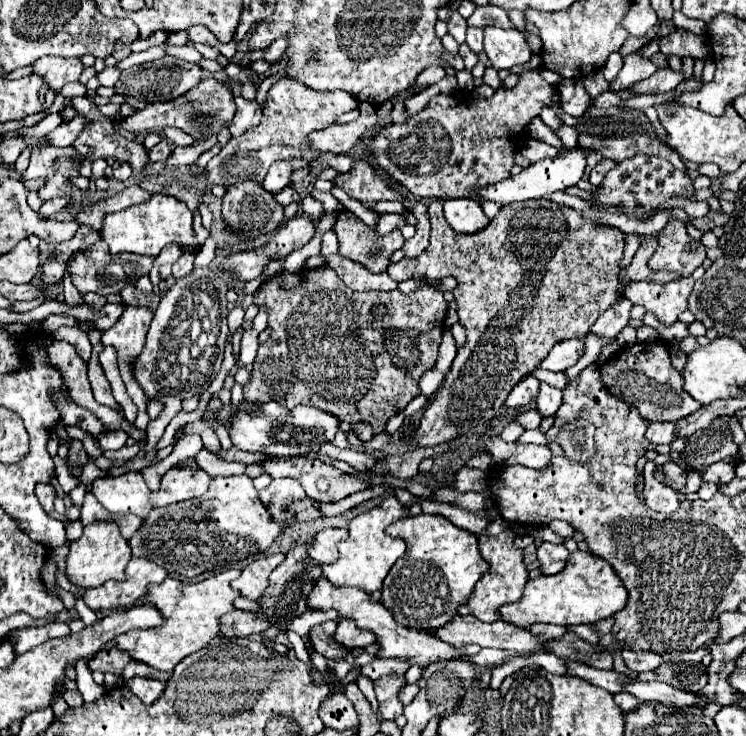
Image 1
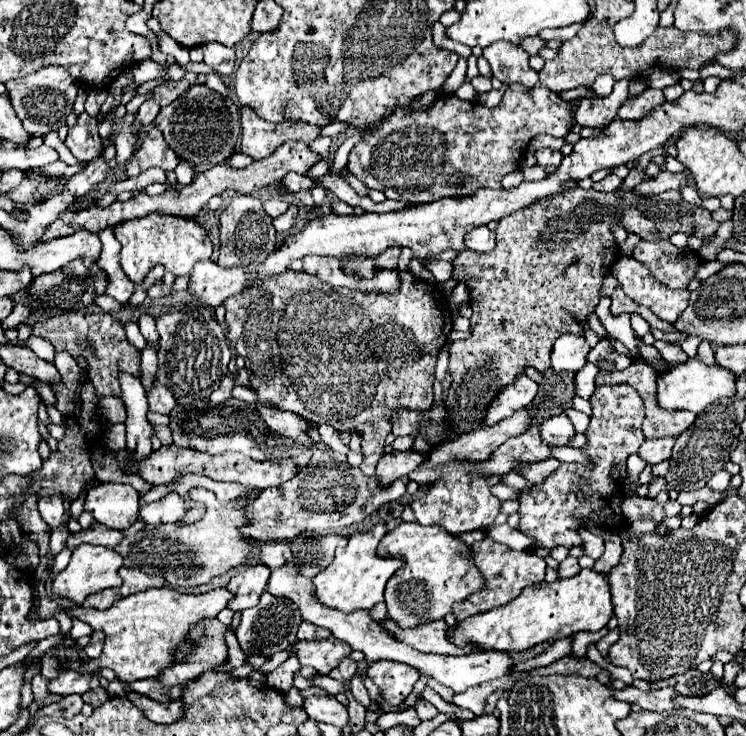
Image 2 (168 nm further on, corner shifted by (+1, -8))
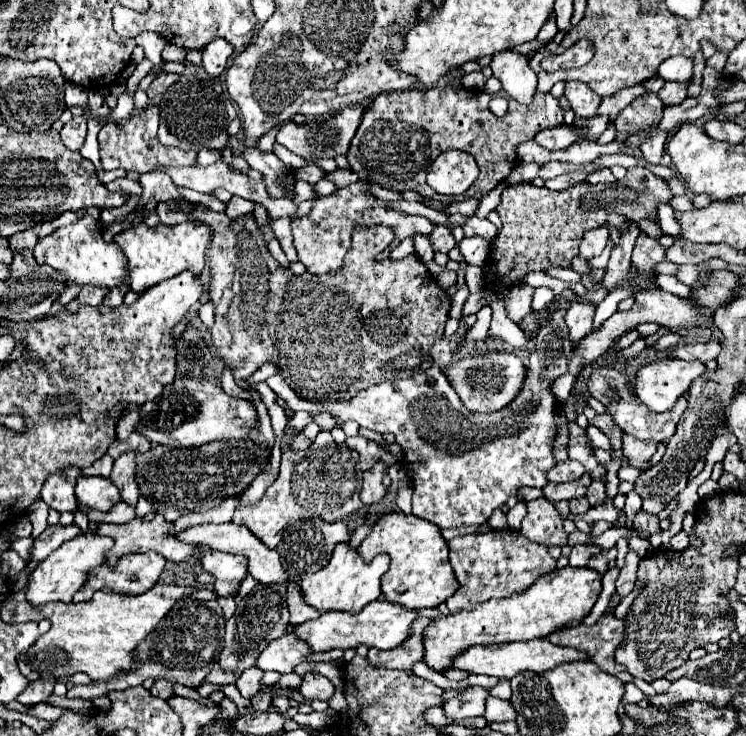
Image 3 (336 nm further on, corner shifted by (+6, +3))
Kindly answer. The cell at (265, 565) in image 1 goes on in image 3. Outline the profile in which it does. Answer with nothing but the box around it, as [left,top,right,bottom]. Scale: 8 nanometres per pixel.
[200,551,248,597]

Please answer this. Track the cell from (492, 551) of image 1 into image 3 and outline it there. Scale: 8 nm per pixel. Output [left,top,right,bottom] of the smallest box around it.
[446,529,556,613]

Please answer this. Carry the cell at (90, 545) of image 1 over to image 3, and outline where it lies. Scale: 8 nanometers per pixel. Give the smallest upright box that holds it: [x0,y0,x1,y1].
[28,533,114,605]

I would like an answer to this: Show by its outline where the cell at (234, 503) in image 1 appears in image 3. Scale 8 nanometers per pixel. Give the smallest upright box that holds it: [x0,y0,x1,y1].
[98,513,200,565]

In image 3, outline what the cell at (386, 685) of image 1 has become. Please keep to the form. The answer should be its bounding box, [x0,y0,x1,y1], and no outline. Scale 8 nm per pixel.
[368,617,430,671]

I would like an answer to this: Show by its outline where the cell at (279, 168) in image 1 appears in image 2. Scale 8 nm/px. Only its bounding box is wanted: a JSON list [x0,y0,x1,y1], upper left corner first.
[281,172,313,192]

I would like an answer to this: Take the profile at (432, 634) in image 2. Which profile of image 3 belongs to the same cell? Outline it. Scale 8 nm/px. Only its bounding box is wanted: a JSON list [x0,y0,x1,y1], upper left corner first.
[288,601,418,651]

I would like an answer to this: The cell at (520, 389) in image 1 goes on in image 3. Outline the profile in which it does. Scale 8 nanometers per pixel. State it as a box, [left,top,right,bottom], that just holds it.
[446,351,526,413]

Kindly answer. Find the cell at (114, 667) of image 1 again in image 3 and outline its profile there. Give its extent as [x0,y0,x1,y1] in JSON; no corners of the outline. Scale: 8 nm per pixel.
[18,679,56,705]

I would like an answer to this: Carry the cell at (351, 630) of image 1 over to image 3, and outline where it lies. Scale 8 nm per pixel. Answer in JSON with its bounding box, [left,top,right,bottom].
[256,633,312,673]

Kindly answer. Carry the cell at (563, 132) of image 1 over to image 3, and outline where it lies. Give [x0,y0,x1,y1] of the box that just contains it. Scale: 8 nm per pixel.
[598,85,646,121]

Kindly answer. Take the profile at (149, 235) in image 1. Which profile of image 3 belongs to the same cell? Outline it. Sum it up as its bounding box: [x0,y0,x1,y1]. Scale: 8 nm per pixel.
[114,221,212,293]

